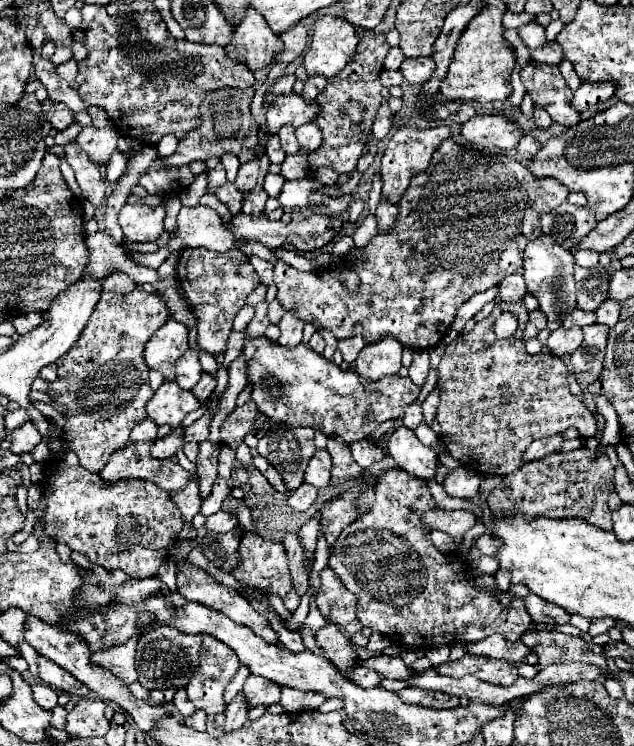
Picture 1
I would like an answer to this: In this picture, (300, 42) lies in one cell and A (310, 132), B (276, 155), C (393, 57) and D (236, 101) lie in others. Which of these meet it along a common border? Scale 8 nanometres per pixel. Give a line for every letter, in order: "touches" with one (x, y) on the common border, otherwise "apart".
A: apart
B: apart
C: apart
D: apart

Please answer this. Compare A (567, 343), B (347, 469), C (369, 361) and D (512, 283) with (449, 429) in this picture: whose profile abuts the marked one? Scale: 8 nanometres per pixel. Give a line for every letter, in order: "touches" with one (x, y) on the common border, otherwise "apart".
A: touches (555, 355)
B: apart
C: apart
D: touches (511, 300)

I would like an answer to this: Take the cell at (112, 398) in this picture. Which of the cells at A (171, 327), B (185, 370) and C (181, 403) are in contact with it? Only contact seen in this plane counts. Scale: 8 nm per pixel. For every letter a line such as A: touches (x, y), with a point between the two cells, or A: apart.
A: touches (149, 340)
B: apart
C: touches (147, 403)

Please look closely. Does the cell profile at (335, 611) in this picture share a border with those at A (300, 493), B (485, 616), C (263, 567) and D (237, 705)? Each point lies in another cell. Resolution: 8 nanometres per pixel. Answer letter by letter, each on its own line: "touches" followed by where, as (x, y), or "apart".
A: apart
B: touches (349, 591)
C: apart
D: apart

